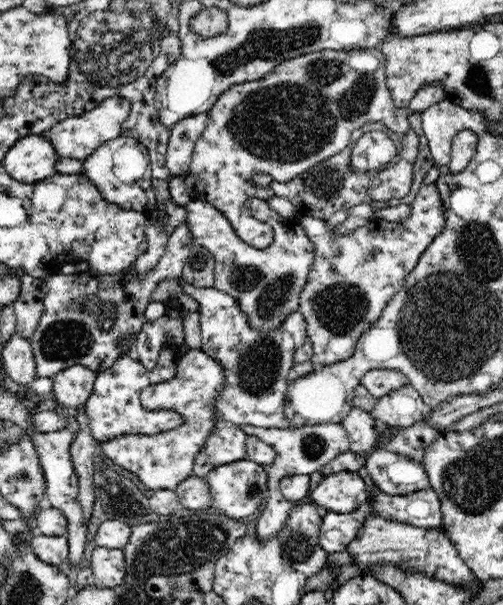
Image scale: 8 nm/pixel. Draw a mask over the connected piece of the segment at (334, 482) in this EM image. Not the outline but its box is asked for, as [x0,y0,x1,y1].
[309,471,368,513]

